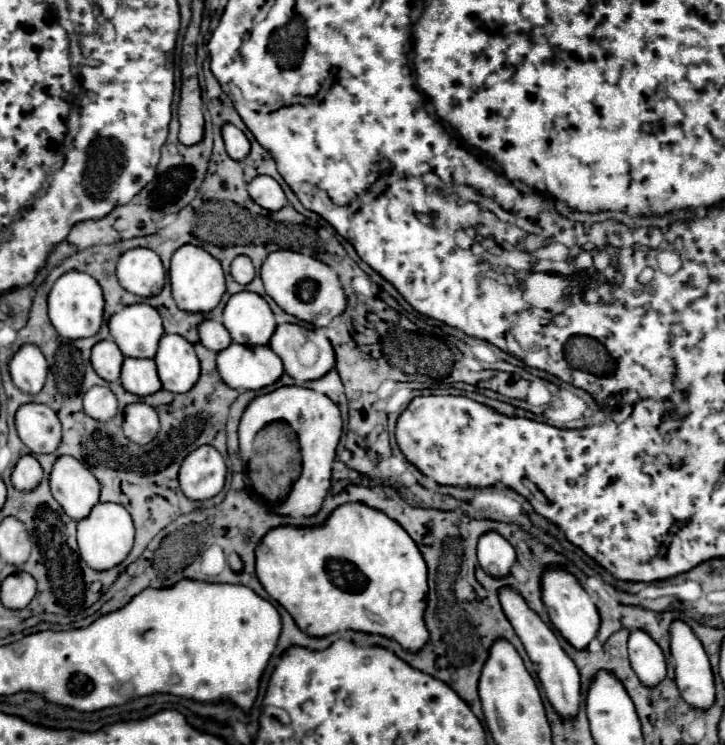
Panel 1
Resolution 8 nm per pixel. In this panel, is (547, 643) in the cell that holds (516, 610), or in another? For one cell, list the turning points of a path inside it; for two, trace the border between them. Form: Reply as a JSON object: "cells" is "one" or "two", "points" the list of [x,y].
{"cells":"one","points":[[532,630]]}

